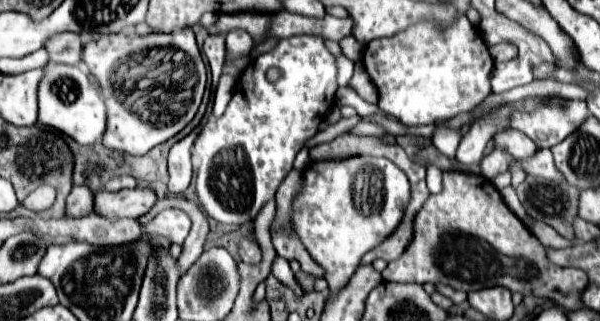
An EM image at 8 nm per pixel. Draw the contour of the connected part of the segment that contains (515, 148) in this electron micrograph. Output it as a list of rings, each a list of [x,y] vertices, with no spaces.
[[[517,129],[501,131],[501,133],[497,133],[493,137],[493,141],[495,141],[497,149],[507,151],[509,155],[513,155],[517,159],[523,159],[523,157],[527,157],[527,155],[537,151],[537,145],[529,137],[525,137],[525,133],[517,131]]]

